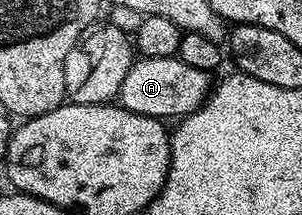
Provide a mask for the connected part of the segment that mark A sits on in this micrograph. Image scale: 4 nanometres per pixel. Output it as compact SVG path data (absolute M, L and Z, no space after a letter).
M178 56L140 57L133 60L126 79L122 79L118 104L131 113L141 113L147 117L179 119L196 112L214 88L213 74L197 67L190 67Z

